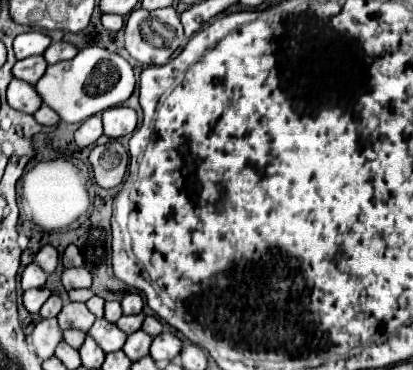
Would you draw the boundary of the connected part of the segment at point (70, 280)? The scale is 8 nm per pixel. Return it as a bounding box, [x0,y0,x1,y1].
[62,267,92,289]

